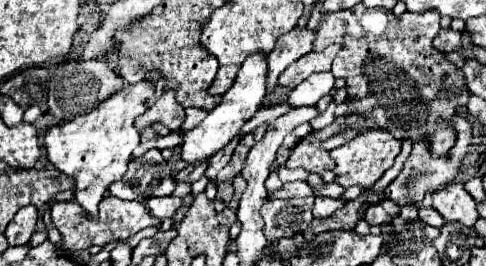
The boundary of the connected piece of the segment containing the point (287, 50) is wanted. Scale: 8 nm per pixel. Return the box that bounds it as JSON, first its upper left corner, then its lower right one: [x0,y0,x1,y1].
[267,27,315,97]

